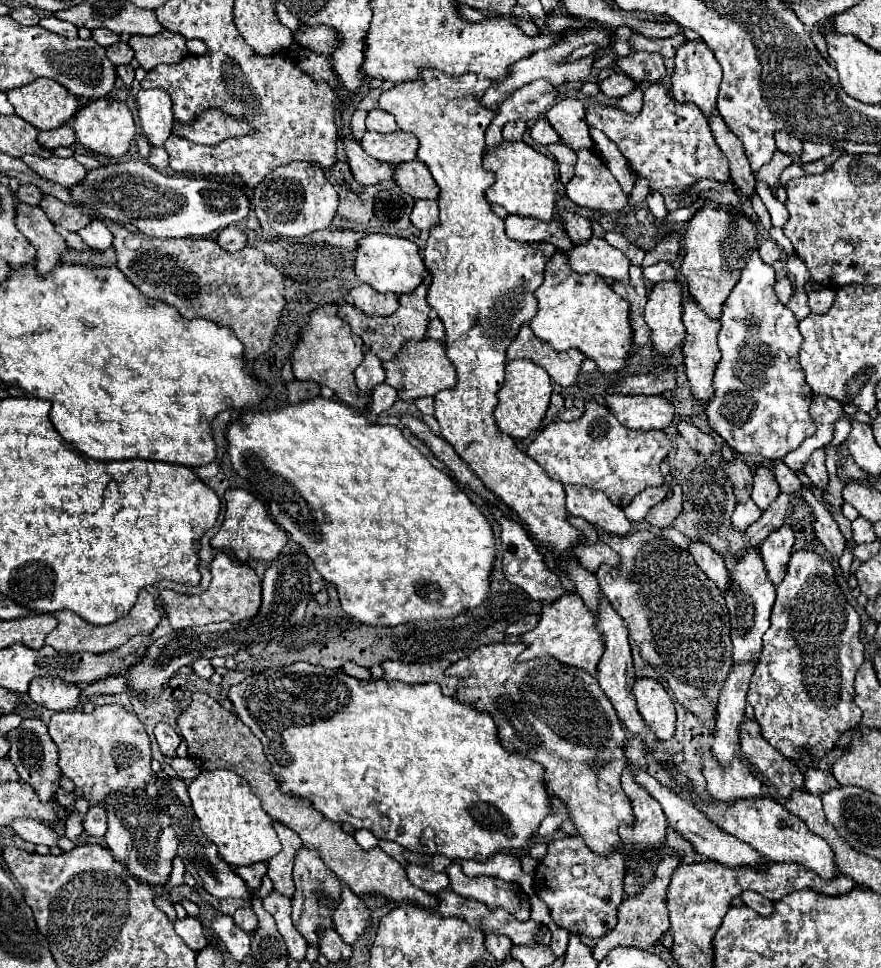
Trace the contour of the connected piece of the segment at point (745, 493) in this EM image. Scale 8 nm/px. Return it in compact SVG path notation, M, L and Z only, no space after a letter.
M738 454L734 456L734 462L722 460L722 468L726 470L726 476L734 484L736 498L746 500L750 496L750 490L752 490L752 468Z

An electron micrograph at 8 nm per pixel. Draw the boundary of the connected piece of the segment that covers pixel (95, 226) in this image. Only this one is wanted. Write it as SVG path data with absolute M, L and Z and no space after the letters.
M92 220L78 234L94 250L106 250L106 248L112 246L112 234L110 234L110 230L106 228L106 224L102 220Z

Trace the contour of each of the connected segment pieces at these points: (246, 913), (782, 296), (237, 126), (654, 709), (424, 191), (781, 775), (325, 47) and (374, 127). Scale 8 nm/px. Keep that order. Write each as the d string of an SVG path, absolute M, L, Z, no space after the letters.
M250 906L236 910L236 912L234 912L234 922L236 922L244 932L252 932L252 930L256 928L256 924L258 924L256 914L252 912Z
M780 278L780 280L776 280L774 292L776 292L776 296L778 296L778 300L780 300L782 304L788 304L788 300L792 298L792 292L794 292L790 278Z
M210 108L210 110L198 112L198 116L190 124L174 122L172 134L186 138L194 144L214 146L234 136L254 134L254 128L240 116L228 116L220 108Z
M638 678L634 684L634 698L650 730L660 740L672 738L676 732L676 712L664 686L654 678Z
M412 160L394 166L394 182L412 198L438 198L438 186L430 176L426 164Z
M746 716L740 724L740 750L750 760L750 764L778 788L784 798L788 798L796 788L804 790L804 776L800 768L794 762L786 760L782 754L778 754L762 738L758 722Z
M302 26L300 32L294 34L294 42L322 56L330 56L334 52L334 44L338 44L338 36L334 34L334 30L324 26Z
M376 108L376 110L370 110L370 112L368 112L368 118L366 118L366 130L388 134L388 132L396 132L398 126L396 126L394 116L390 116L388 112L382 112L380 108Z

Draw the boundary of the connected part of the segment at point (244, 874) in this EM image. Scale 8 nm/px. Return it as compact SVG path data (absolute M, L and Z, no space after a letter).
M258 862L252 866L240 866L240 868L236 868L236 874L248 884L250 890L258 890L262 884L262 876L266 874L266 864Z

